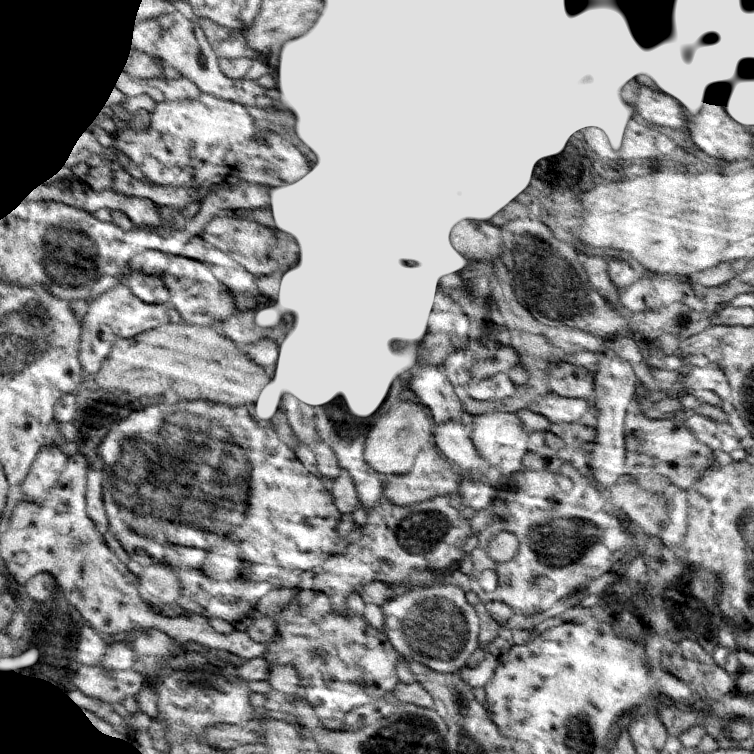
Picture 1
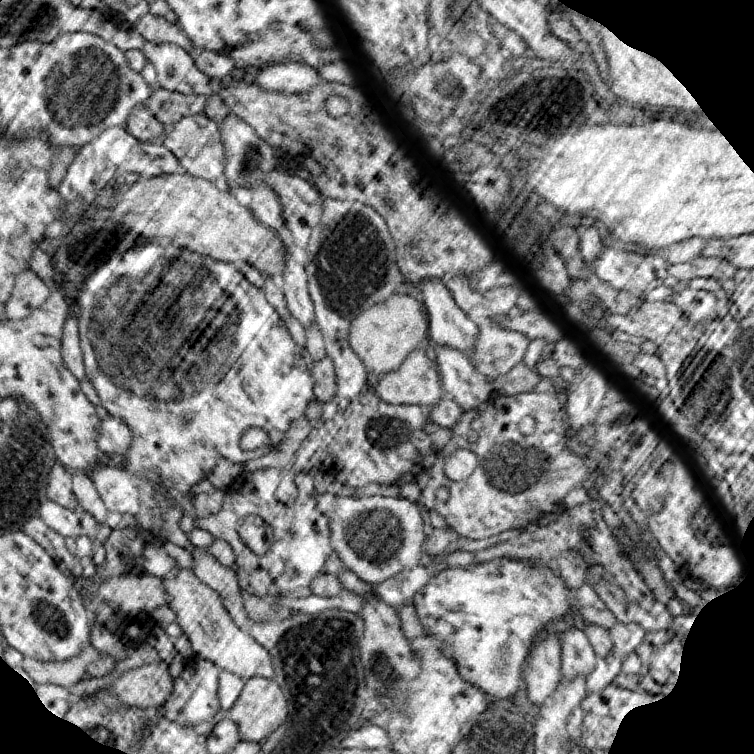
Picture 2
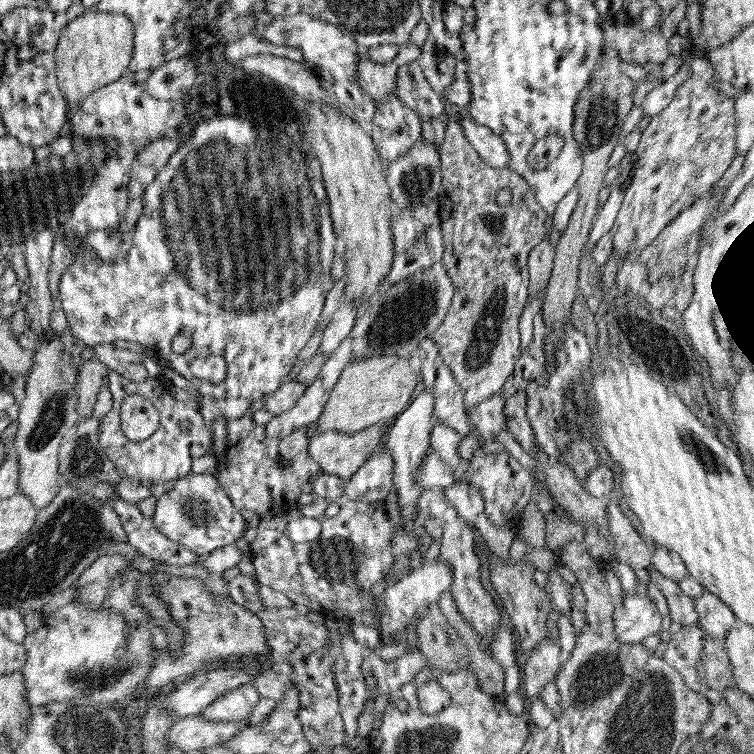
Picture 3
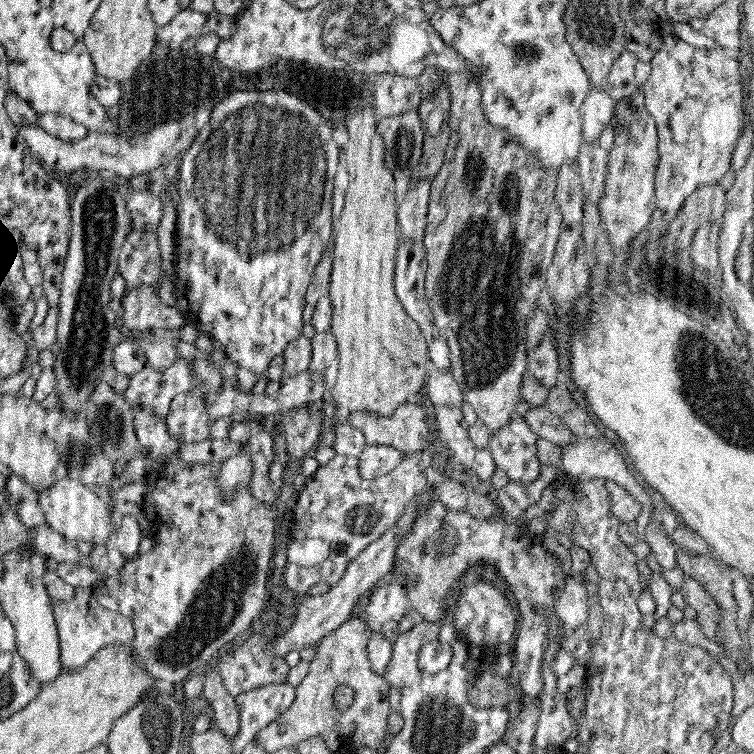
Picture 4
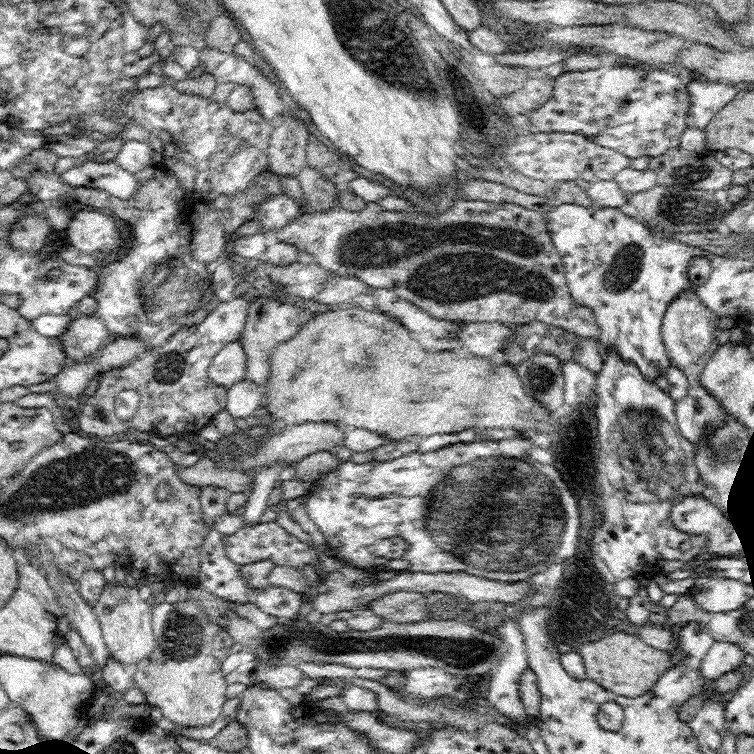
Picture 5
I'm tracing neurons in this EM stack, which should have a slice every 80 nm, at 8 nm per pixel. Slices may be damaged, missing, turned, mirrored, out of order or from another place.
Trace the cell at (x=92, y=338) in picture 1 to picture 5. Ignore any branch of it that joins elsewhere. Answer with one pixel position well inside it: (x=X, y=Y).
(x=697, y=516)

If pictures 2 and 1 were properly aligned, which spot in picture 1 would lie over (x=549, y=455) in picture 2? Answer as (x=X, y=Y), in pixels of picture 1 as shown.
(x=584, y=528)

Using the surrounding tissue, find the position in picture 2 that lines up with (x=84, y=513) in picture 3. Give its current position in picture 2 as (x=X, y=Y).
(x=307, y=635)

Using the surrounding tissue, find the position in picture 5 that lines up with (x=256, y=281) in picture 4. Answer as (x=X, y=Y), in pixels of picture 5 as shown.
(x=391, y=508)

